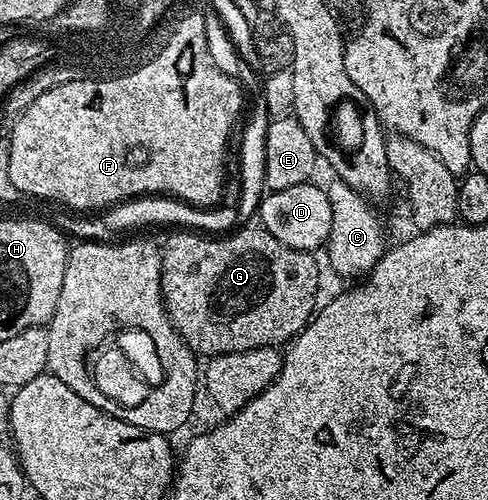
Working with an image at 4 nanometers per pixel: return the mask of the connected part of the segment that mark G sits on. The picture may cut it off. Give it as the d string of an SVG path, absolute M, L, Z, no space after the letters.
M262 226L251 227L240 227L240 232L235 230L218 238L179 230L175 232L176 236L168 238L167 245L162 245L163 304L183 341L200 357L286 345L311 323L317 311L315 295L319 292L319 264L316 257L277 242L277 238Z

